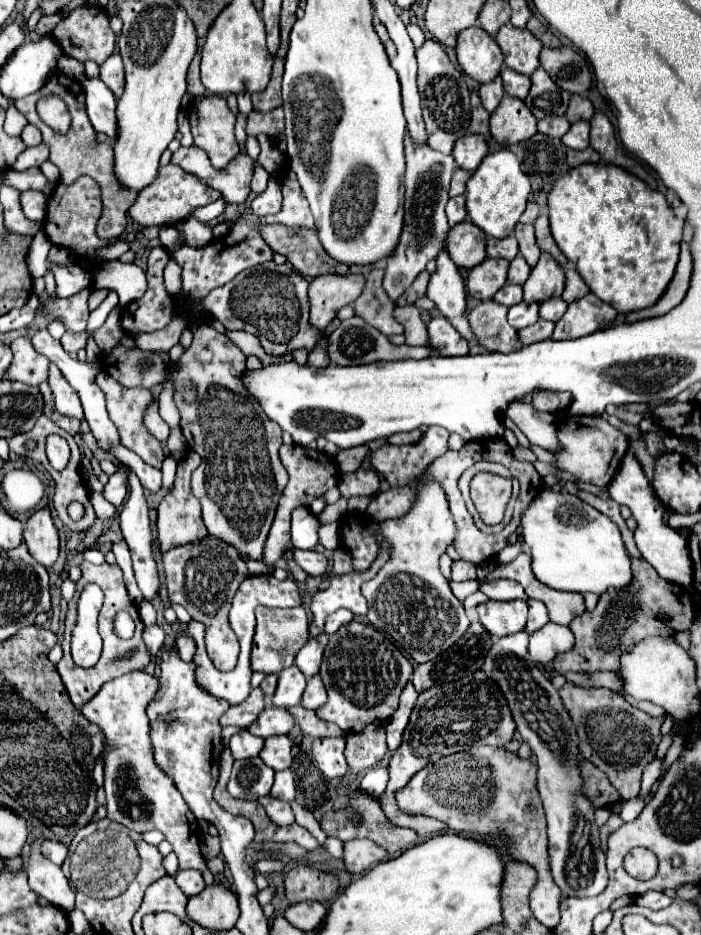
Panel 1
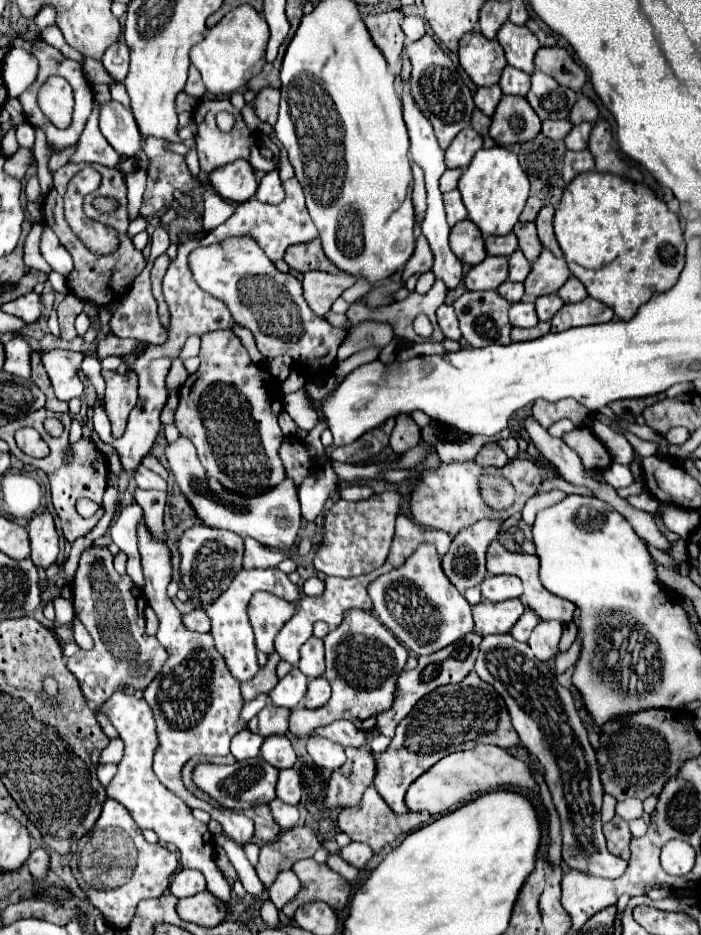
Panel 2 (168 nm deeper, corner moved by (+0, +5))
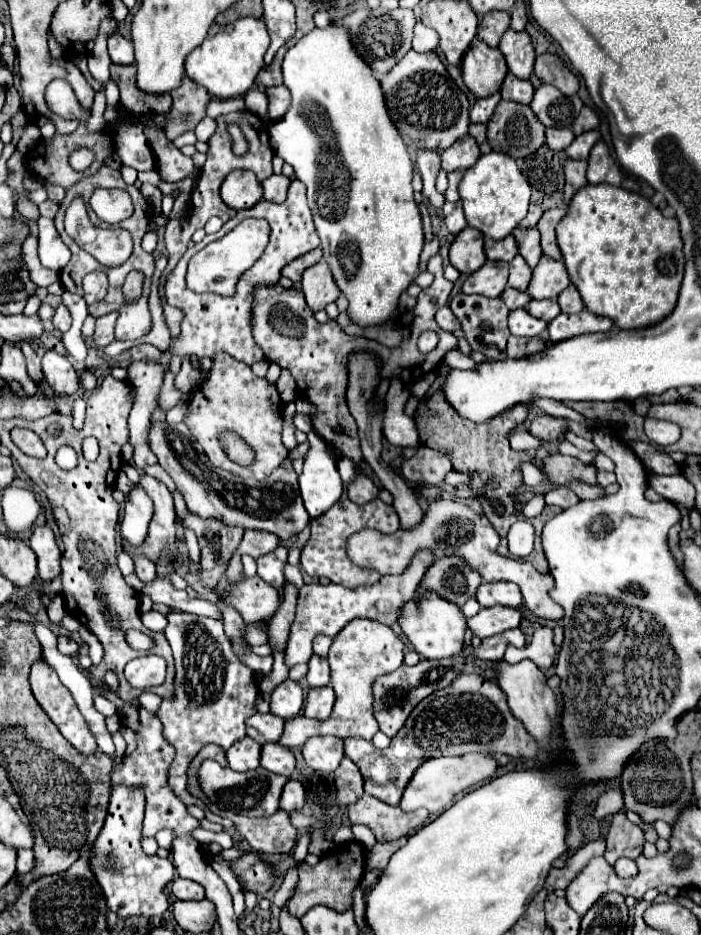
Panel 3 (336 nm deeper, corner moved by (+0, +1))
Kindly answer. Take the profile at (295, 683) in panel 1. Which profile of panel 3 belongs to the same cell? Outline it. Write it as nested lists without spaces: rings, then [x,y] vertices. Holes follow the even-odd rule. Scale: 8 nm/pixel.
[[[285,680],[271,694],[271,714],[275,716],[289,720],[301,712],[301,706],[303,706],[303,690],[293,680]]]

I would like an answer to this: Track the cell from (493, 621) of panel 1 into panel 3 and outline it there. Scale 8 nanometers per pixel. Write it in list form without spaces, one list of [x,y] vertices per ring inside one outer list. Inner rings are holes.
[[[491,606],[491,608],[481,608],[477,616],[467,620],[467,626],[475,636],[487,638],[517,628],[519,620],[521,620],[519,610],[507,606]]]

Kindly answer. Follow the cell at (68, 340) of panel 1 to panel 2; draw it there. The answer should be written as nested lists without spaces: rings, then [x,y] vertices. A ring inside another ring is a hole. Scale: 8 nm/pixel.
[[[67,294],[65,300],[57,306],[59,314],[59,326],[61,326],[61,340],[75,340],[77,330],[75,330],[75,318],[77,314],[83,312],[83,300],[75,298],[73,294]]]

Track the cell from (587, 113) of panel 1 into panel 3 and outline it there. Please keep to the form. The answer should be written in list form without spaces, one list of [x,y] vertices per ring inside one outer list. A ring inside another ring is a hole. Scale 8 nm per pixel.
[[[583,108],[581,110],[581,114],[577,116],[577,120],[573,122],[573,132],[575,132],[575,136],[579,136],[579,134],[583,134],[583,132],[587,132],[587,130],[595,130],[599,126],[599,118],[597,118],[597,114],[591,110],[591,108]]]

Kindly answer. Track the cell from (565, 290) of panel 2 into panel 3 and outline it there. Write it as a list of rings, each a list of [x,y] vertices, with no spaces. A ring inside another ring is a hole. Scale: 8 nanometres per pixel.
[[[573,284],[559,294],[559,306],[561,306],[561,312],[565,314],[577,314],[583,310],[583,300]]]

